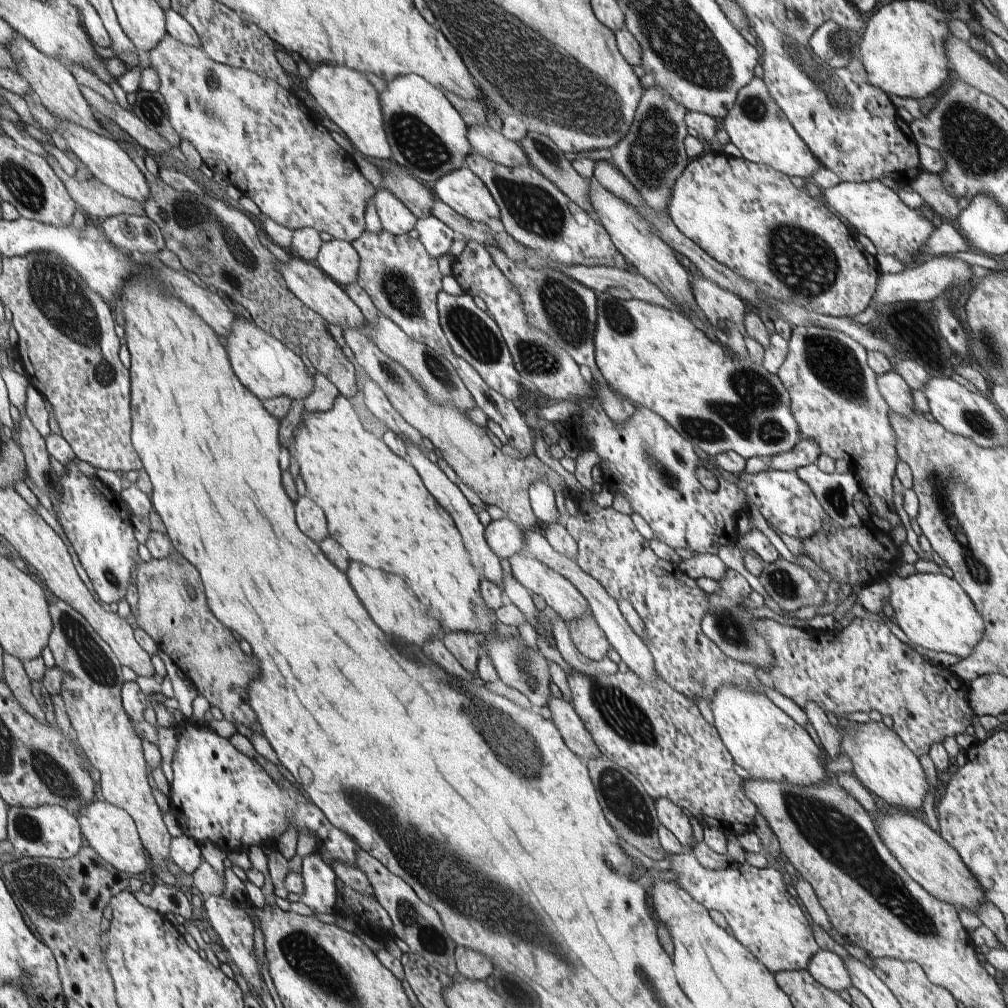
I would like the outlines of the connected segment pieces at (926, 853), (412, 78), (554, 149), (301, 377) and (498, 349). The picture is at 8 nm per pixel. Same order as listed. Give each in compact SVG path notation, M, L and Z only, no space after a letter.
M899 809L896 814L879 811L878 816L871 819L884 846L892 852L892 856L898 860L902 869L906 870L906 873L928 894L932 894L942 902L952 904L957 909L964 908L973 913L987 902L978 880L960 860L958 852L942 838L941 834L932 830L920 818L916 818L914 813L906 812L905 809Z
M402 74L394 80L386 80L386 90L378 91L378 100L382 108L384 132L390 144L392 158L411 176L424 184L432 185L442 176L464 165L464 158L470 155L469 127L440 88L434 87L432 83L416 74Z
M527 132L519 141L525 150L530 165L541 171L558 190L565 192L582 210L592 213L592 204L588 198L590 182L572 166L571 158L567 156L550 138L536 132Z
M237 316L230 336L226 336L228 354L234 374L241 380L246 388L257 395L261 400L276 398L276 396L289 396L291 399L305 400L314 390L314 377L308 374L300 356L290 351L280 340L274 338L270 332L258 327L255 323Z
M441 291L436 296L439 324L452 352L458 358L468 362L492 390L500 392L508 400L518 401L519 396L522 395L521 374L517 370L512 351L509 349L500 327L496 326L497 322L492 320L487 311L478 308L468 294L453 296Z

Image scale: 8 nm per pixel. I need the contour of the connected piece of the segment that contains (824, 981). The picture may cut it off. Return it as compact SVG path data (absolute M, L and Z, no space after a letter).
M819 949L810 958L810 964L808 964L806 970L820 985L836 992L847 989L852 985L843 959L829 950Z

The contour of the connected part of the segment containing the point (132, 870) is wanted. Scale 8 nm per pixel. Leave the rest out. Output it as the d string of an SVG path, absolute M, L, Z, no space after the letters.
M94 799L94 802L89 802L89 805L81 808L77 821L81 822L82 834L85 834L88 844L106 862L123 873L142 876L148 866L148 860L146 860L144 844L140 844L140 831L128 812L114 806L113 803Z

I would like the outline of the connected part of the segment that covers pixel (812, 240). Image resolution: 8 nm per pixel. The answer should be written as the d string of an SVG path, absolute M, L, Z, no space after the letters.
M706 150L705 153L698 156L698 158L686 166L686 172L682 173L682 176L676 181L672 189L672 194L670 194L670 200L668 201L668 215L676 225L676 228L686 238L690 238L692 242L695 242L702 248L708 256L712 256L720 264L728 266L730 270L734 270L738 276L754 282L758 290L762 290L768 296L778 298L782 302L795 302L798 306L806 310L826 316L842 318L856 316L856 314L860 314L860 312L866 310L872 301L874 292L876 292L877 281L879 280L879 268L876 258L865 252L863 246L858 242L857 237L850 233L850 230L848 230L844 222L836 214L832 214L826 203L822 204L822 202L818 202L805 189L798 189L790 181L787 174L777 171L774 167L754 163L742 157L731 157L724 152Z

